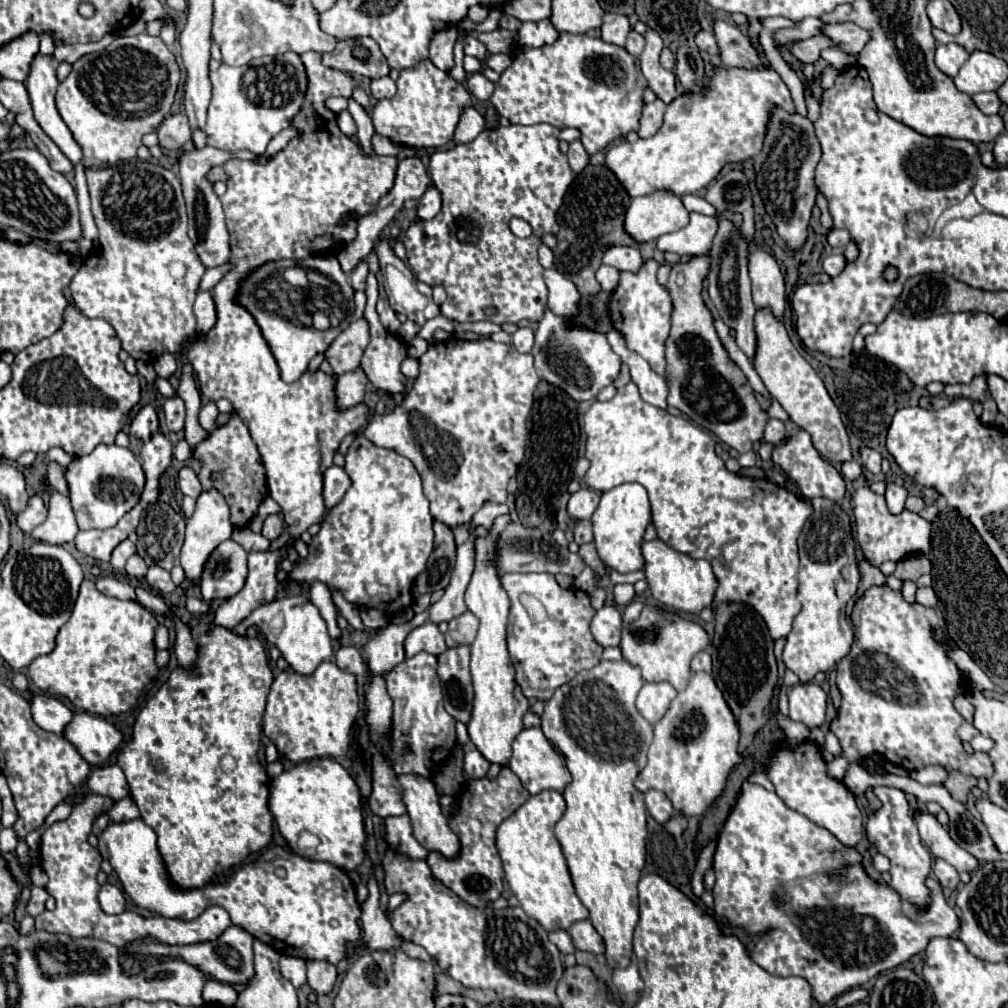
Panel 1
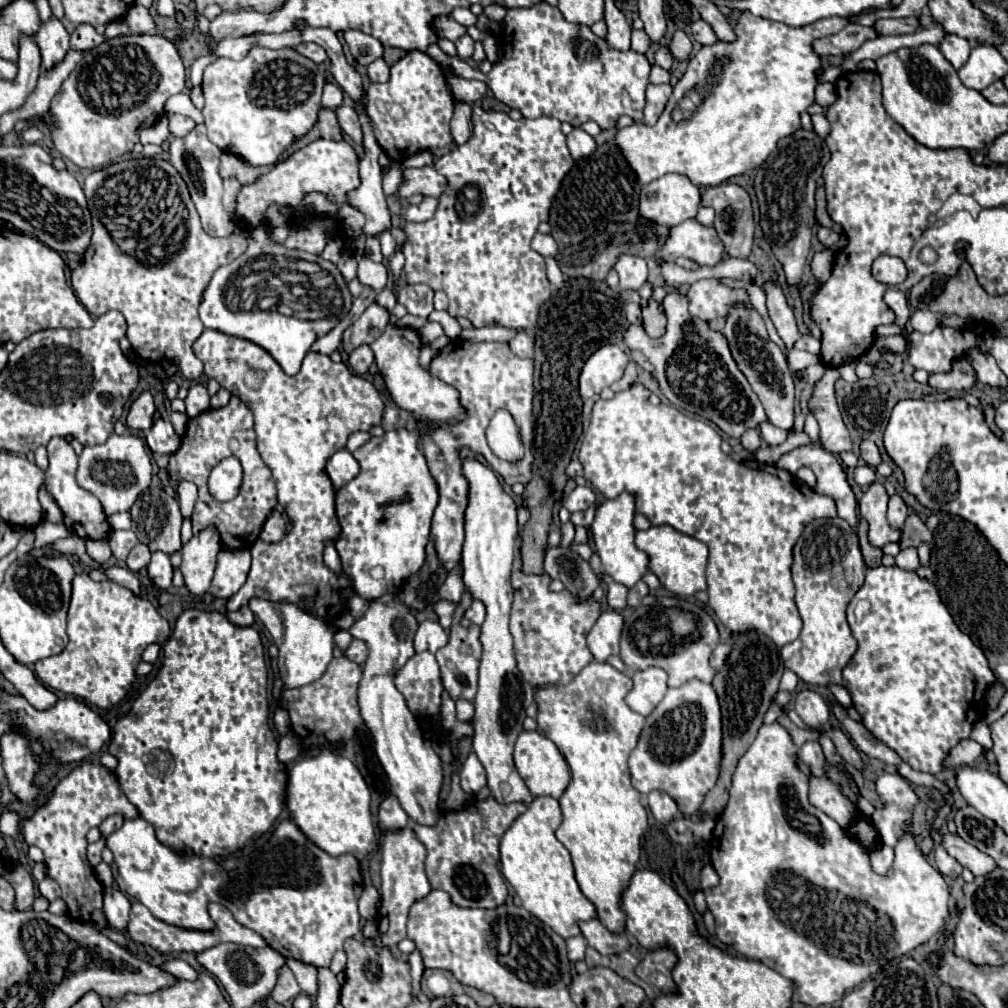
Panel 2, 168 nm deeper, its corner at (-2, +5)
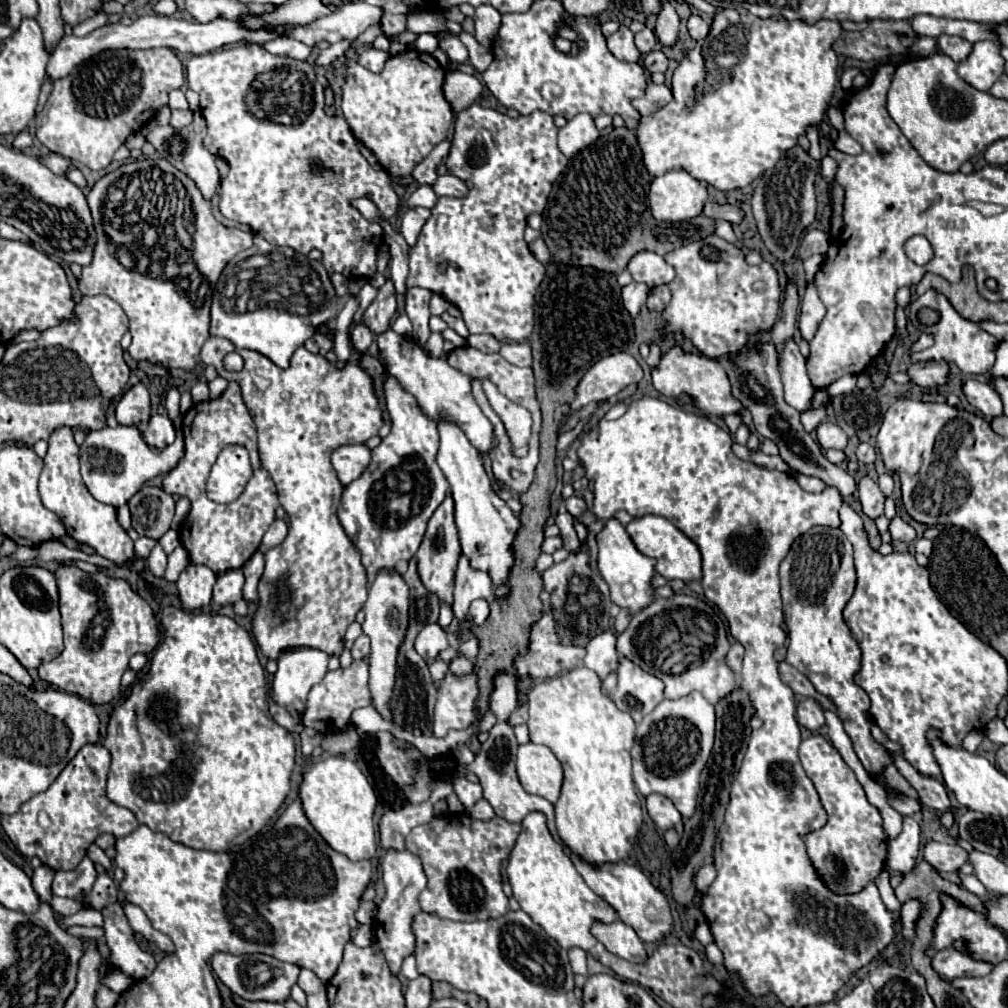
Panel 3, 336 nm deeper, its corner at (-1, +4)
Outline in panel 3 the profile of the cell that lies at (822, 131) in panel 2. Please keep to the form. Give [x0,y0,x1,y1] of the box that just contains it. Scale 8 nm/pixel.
[821,156,837,181]

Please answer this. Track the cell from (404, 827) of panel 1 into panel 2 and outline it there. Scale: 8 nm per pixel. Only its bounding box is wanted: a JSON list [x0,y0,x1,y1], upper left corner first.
[379,828,431,948]

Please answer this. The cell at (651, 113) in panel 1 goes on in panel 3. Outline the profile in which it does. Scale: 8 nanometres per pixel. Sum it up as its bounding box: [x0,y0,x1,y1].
[632,83,672,115]

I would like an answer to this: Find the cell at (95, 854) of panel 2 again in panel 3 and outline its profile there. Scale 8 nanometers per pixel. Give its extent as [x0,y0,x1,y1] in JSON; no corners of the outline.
[52,857,96,899]

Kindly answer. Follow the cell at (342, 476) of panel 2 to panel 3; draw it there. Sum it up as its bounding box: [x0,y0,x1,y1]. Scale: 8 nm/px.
[332,445,370,485]

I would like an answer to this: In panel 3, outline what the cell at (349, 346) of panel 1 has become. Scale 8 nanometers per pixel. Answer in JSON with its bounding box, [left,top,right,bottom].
[360,279,396,335]

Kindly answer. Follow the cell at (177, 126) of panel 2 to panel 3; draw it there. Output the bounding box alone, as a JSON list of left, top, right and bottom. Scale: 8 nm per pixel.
[170,111,192,127]

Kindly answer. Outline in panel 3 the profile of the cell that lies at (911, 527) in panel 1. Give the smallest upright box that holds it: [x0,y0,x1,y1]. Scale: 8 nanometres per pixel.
[858,477,884,519]

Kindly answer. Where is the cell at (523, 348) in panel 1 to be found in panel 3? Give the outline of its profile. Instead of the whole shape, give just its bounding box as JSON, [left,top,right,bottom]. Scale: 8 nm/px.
[498,341,532,367]

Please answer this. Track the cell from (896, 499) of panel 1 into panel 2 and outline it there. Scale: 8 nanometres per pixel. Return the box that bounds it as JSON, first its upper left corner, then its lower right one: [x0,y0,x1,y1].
[887,494,907,530]

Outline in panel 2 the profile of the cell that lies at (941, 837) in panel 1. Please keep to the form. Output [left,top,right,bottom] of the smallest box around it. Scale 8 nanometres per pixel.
[943,834,997,876]

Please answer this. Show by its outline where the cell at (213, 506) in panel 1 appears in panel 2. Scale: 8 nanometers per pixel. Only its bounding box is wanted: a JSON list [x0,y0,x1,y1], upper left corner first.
[181,528,221,596]

